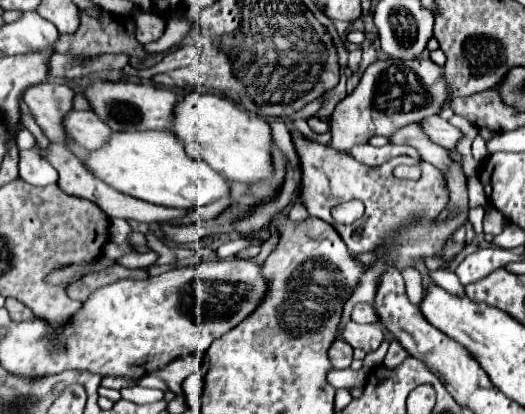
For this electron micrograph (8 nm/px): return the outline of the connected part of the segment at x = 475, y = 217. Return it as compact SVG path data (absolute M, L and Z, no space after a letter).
M482 206L470 208L470 212L468 212L468 220L474 224L476 234L480 234L480 232L482 232L482 218L484 218L484 208L482 208Z

